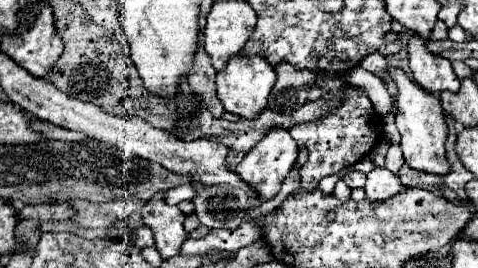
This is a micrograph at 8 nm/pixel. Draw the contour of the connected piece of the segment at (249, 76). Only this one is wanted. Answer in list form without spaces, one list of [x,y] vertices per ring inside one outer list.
[[[233,55],[225,69],[221,73],[217,73],[217,97],[221,99],[225,111],[235,113],[239,117],[245,119],[253,119],[257,117],[257,113],[261,113],[267,105],[267,97],[273,89],[277,81],[277,73],[275,67],[261,55],[255,57],[245,57],[245,55]]]

